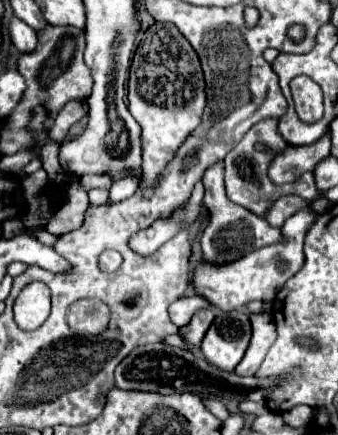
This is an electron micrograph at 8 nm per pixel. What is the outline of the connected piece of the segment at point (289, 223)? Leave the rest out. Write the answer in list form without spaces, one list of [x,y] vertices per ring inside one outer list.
[[[308,203],[304,209],[298,209],[292,217],[288,217],[284,221],[282,231],[284,231],[286,241],[282,241],[278,245],[268,245],[268,247],[256,249],[256,251],[248,253],[244,259],[224,263],[224,265],[214,265],[214,263],[202,261],[194,269],[192,287],[196,289],[196,293],[200,297],[210,301],[210,305],[214,305],[220,311],[244,307],[252,299],[274,299],[276,293],[284,287],[284,283],[296,271],[300,271],[300,267],[304,265],[302,247],[304,247],[304,239],[306,239],[308,229],[312,227],[312,223],[316,223],[316,217],[318,217],[318,213]]]

